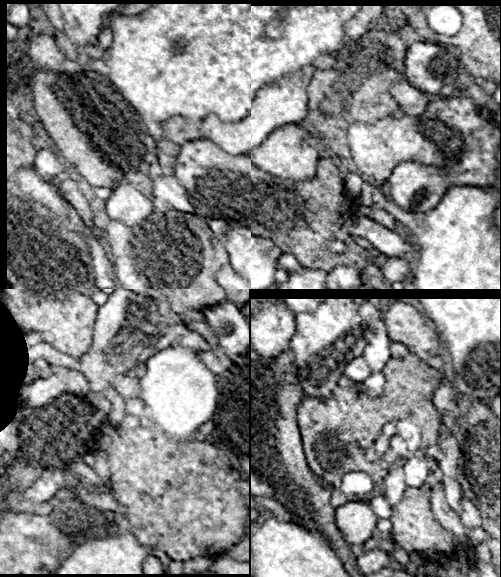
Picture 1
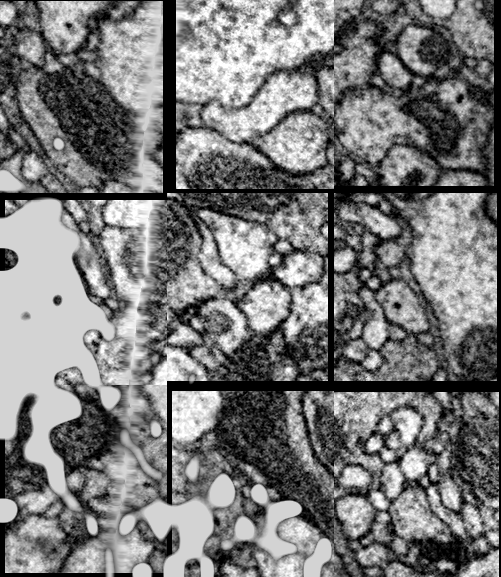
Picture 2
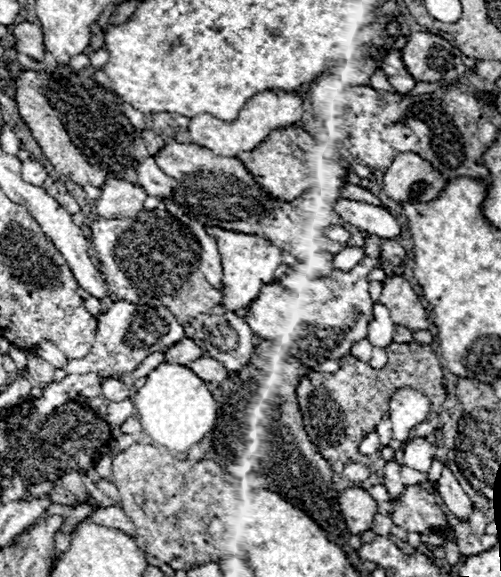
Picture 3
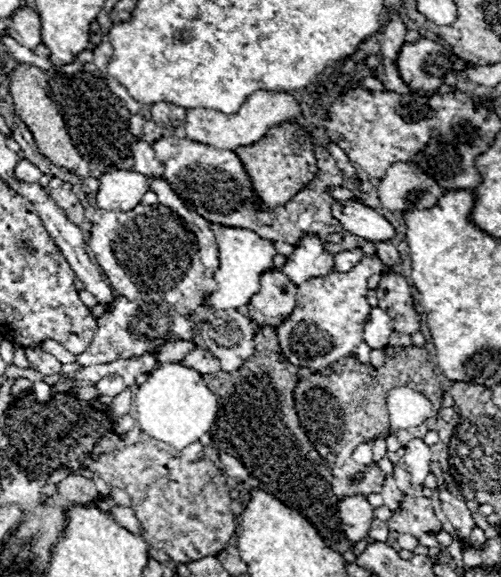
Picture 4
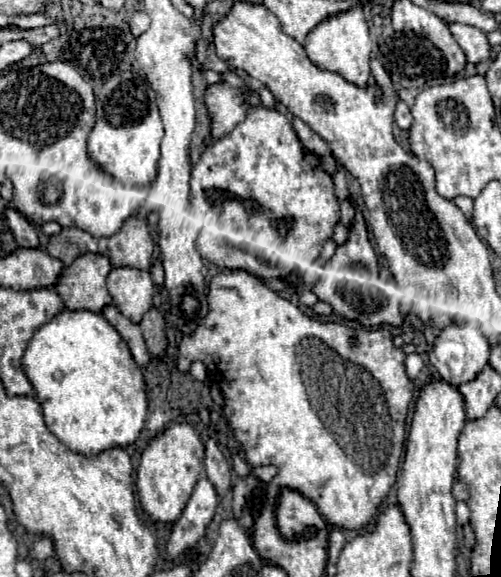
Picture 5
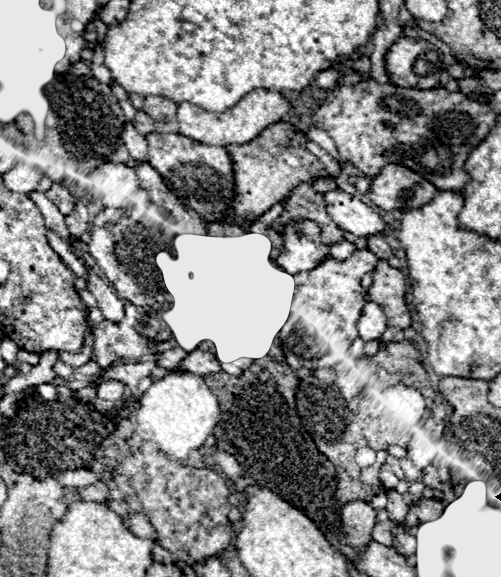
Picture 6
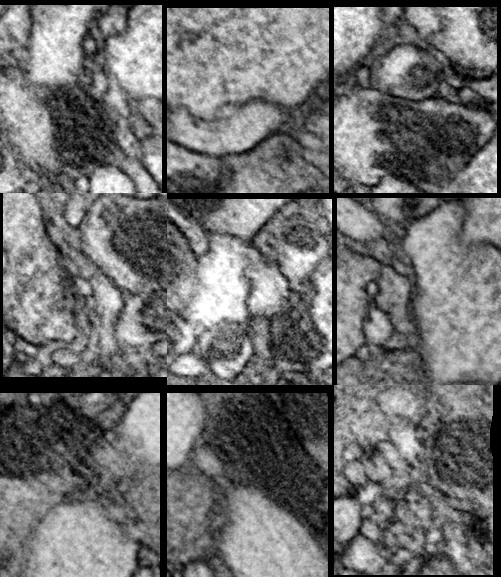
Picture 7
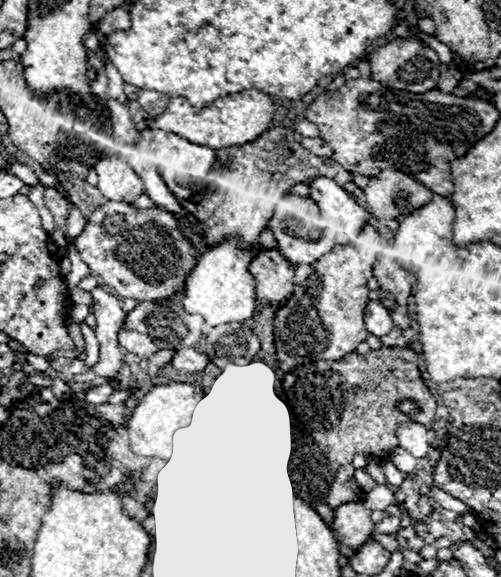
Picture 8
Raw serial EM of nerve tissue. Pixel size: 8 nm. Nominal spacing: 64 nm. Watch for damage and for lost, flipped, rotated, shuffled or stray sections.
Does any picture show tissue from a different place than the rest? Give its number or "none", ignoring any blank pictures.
5

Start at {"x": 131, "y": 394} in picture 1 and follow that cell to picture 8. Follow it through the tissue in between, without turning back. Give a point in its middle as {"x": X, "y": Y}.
{"x": 94, "y": 396}

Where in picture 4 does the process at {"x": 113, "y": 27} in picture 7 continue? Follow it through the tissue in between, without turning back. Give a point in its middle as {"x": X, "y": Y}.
{"x": 122, "y": 11}

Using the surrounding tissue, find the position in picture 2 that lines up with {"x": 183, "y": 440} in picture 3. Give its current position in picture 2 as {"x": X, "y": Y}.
{"x": 189, "y": 436}

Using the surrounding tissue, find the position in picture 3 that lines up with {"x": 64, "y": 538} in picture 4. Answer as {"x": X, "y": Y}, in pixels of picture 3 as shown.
{"x": 63, "y": 544}

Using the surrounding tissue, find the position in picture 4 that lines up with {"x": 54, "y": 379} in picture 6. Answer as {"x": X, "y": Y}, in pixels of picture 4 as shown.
{"x": 50, "y": 376}

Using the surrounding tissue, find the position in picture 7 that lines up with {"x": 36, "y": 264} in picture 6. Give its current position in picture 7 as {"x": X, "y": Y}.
{"x": 34, "y": 253}

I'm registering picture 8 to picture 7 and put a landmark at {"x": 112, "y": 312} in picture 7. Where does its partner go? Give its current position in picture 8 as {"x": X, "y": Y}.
{"x": 114, "y": 321}

